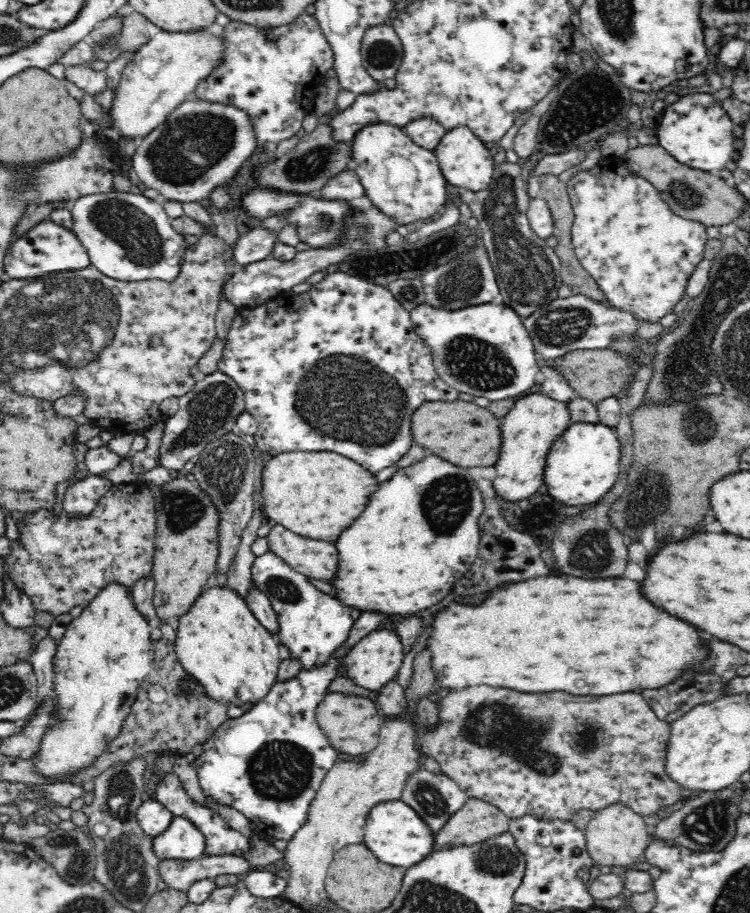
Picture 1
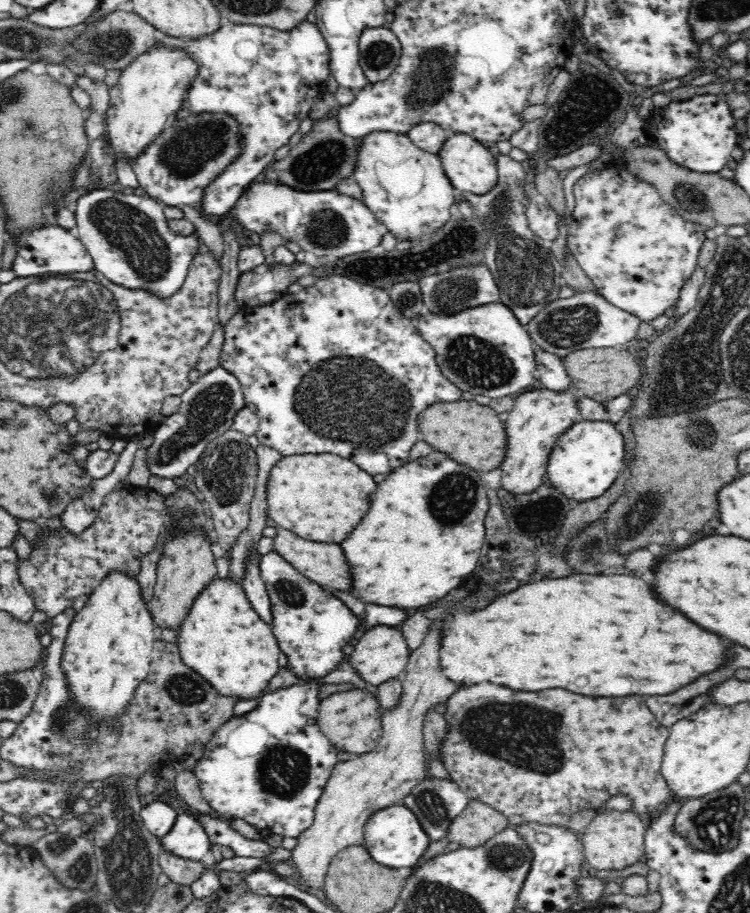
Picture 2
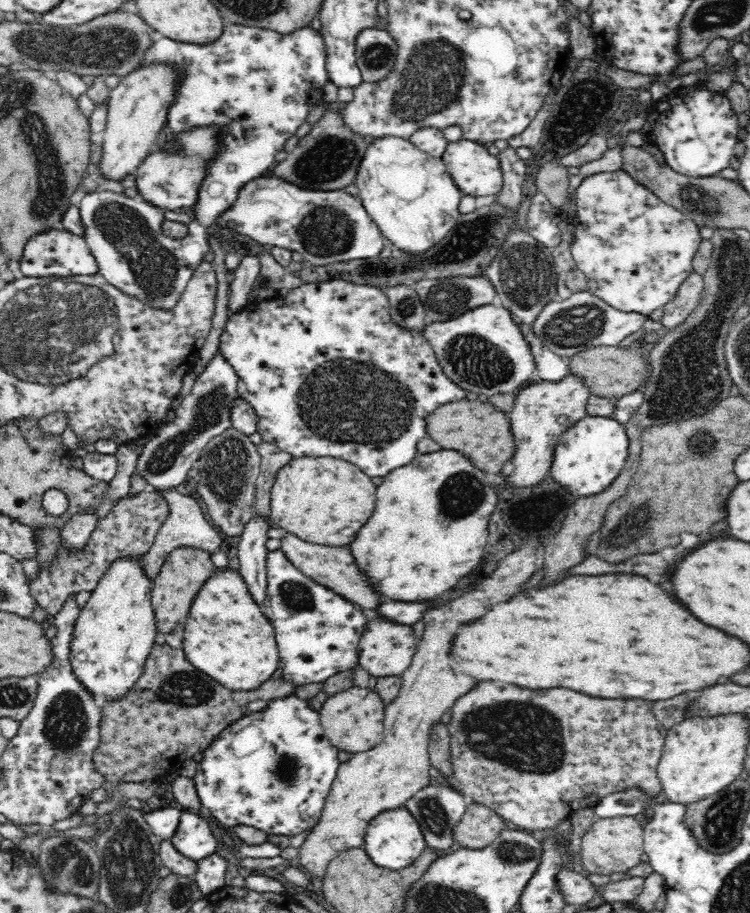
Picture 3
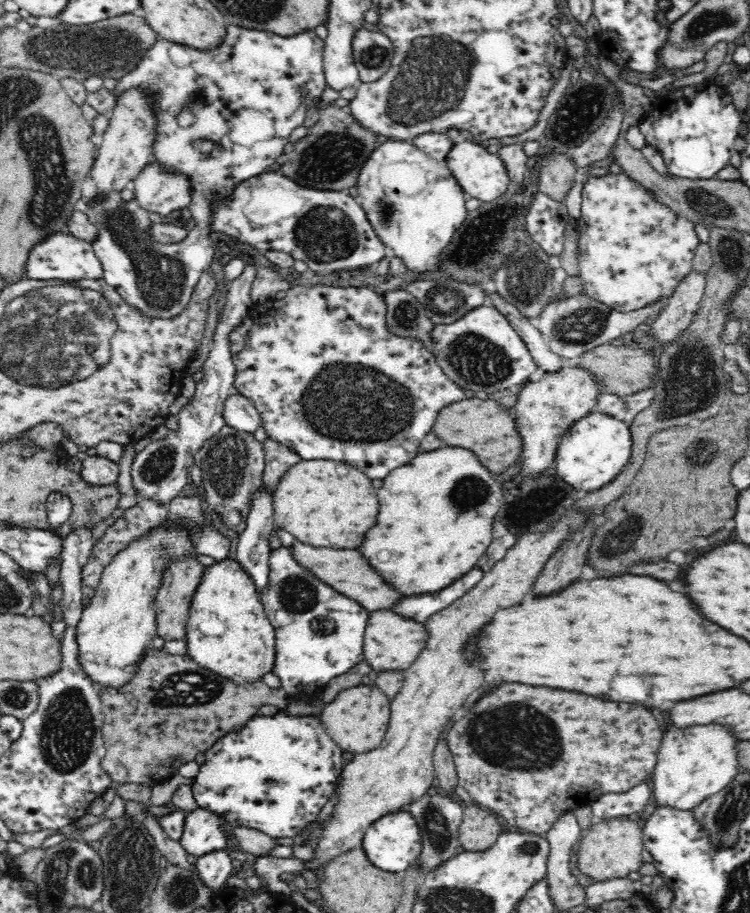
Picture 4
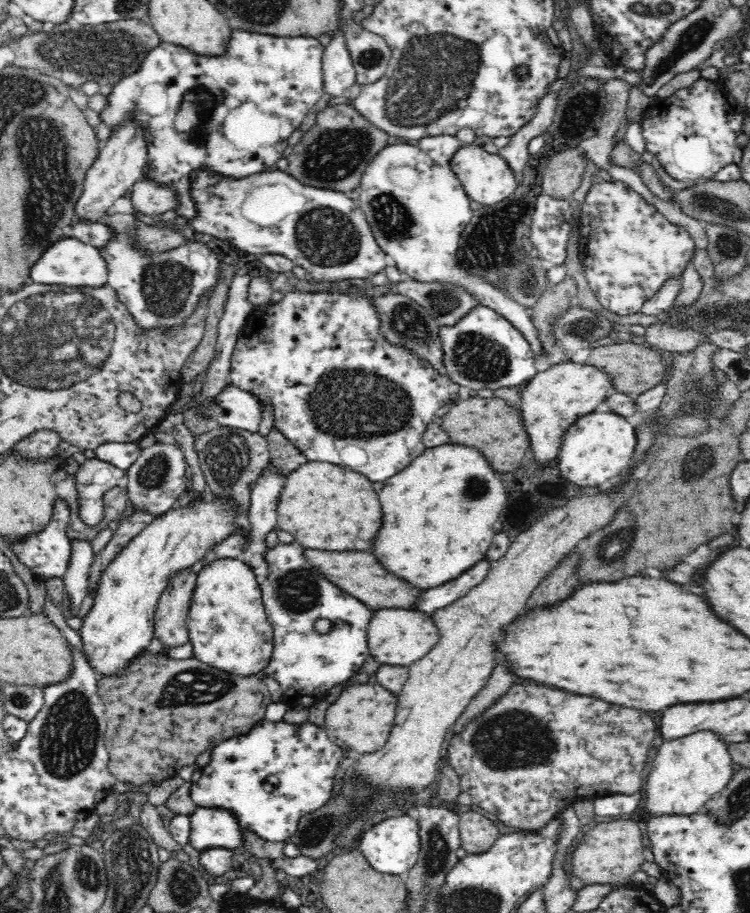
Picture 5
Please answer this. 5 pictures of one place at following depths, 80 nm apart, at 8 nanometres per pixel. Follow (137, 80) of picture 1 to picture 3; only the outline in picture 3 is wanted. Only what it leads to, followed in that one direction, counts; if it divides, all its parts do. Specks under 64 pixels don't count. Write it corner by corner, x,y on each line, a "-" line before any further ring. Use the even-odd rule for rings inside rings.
148,65
134,69
129,75
121,77
121,81
110,91
110,106
107,106
108,121
105,127
102,153
98,163
100,174
106,178
122,184
123,179
135,174
145,158
156,149
156,142
160,139
161,130
167,120
170,106
174,103
174,88
176,88
176,73
168,65

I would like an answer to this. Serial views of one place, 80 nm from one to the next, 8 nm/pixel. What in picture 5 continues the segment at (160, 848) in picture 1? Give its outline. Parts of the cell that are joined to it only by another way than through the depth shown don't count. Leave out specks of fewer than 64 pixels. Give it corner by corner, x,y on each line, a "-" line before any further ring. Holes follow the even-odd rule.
197,807
190,816
190,844
196,850
204,848
234,848
245,846
244,828
227,808

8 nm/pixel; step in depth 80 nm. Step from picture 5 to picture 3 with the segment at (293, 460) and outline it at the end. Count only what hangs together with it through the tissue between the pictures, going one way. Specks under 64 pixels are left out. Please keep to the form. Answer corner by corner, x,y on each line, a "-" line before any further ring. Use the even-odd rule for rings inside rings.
263,441
258,445
258,453
261,457
260,475
256,482
256,504
253,513
256,515
268,515
270,511
271,490
276,481
278,472
292,462
294,457
288,452
282,451
278,445

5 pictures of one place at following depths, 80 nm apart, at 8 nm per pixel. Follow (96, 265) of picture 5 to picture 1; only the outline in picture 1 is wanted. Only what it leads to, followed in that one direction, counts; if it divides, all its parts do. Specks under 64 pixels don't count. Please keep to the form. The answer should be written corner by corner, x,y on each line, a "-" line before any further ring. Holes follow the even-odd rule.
50,222
36,225
27,234
14,242
3,263
10,278
38,278
62,271
76,271
91,265
87,250
75,232
62,225

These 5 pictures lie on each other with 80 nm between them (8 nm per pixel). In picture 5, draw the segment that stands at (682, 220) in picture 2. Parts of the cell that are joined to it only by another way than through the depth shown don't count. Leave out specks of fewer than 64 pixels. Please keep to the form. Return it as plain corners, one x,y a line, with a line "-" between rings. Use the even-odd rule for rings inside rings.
600,180
592,185
581,208
581,218
581,264
585,278
600,304
620,316
641,312
643,304
660,290
670,276
685,270
696,251
690,234
684,228
671,224
640,194
621,181
610,183

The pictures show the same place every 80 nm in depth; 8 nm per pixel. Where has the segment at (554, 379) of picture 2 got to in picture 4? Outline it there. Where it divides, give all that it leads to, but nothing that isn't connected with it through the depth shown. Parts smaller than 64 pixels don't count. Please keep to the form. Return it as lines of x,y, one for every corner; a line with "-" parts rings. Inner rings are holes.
490,292
488,298
490,305
508,318
510,324
514,324
514,330
527,344
527,349
538,366
545,369
545,372
556,372
558,368
562,368
562,360
548,348
535,321
524,316
513,304
506,304
506,300
496,292

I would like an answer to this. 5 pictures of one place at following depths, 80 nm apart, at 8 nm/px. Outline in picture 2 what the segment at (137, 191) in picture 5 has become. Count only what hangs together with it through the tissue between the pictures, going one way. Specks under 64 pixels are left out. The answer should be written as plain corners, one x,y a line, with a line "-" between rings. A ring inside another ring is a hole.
183,108
169,117
162,132
132,162
132,168
145,196
166,206
193,206
202,201
204,187
236,160
238,154
238,123
232,116
200,114
195,118

